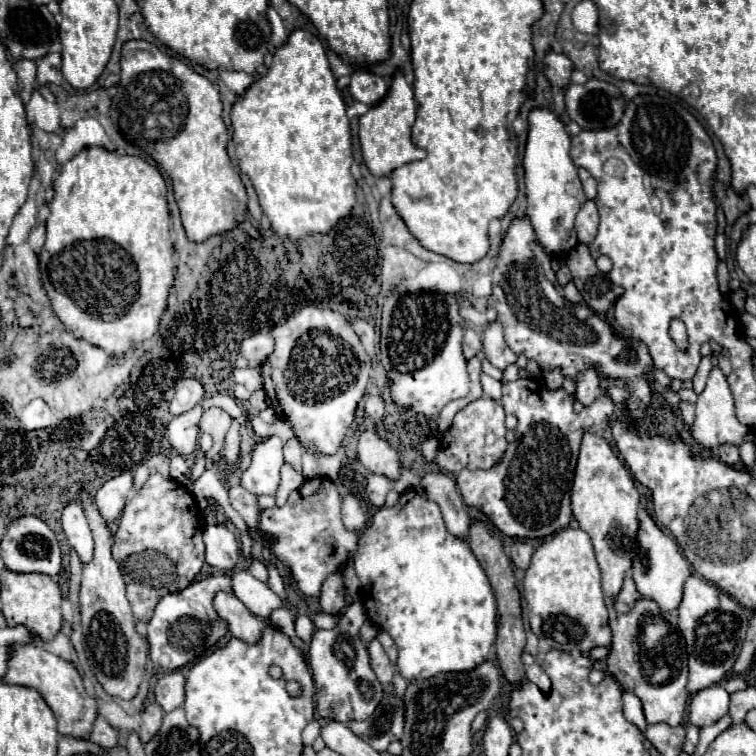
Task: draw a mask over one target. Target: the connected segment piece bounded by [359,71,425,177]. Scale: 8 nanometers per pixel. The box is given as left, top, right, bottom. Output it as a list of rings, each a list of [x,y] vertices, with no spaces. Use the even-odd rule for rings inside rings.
[[[397,71],[391,79],[387,95],[375,107],[371,107],[365,115],[359,117],[359,141],[361,141],[361,149],[363,149],[363,161],[367,163],[367,167],[373,175],[377,175],[377,177],[389,175],[393,169],[425,157],[425,151],[411,143],[415,107],[417,105],[413,99],[413,87]]]

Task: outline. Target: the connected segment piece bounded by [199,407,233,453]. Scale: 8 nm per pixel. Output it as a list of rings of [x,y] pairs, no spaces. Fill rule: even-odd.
[[[209,407],[203,413],[201,423],[199,423],[199,429],[203,433],[209,433],[213,437],[213,449],[215,449],[213,453],[219,451],[219,447],[223,443],[223,437],[227,433],[227,429],[231,427],[231,423],[233,423],[233,417],[227,411],[223,411],[221,407]]]

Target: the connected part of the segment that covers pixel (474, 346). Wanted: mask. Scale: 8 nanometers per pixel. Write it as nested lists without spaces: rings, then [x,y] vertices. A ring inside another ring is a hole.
[[[465,329],[465,339],[463,339],[463,355],[465,359],[471,359],[481,351],[481,335],[475,329]]]

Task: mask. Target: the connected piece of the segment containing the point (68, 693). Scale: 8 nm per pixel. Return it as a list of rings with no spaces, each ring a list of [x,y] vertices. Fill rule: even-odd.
[[[37,643],[17,645],[11,651],[9,669],[7,669],[3,681],[9,685],[25,685],[25,687],[37,689],[41,693],[41,697],[45,699],[45,703],[55,713],[57,731],[61,735],[89,739],[89,731],[93,729],[93,719],[97,717],[97,699],[85,691],[81,675],[69,661],[49,653],[47,649],[43,649]]]

